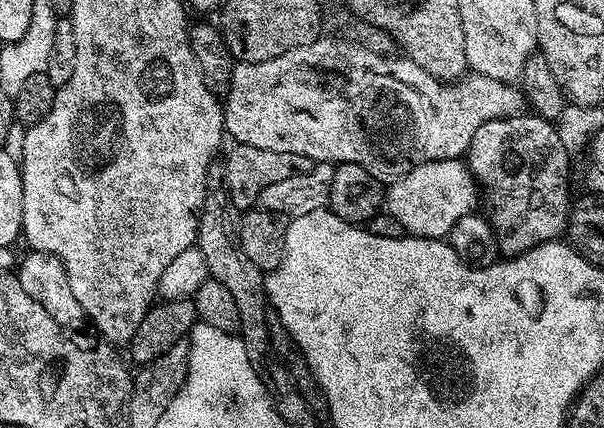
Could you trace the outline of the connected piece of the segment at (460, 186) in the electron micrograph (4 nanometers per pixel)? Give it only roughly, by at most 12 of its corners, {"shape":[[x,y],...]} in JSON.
{"shape":[[464,159],[415,166],[387,188],[410,236],[448,237],[474,215],[479,185]]}

